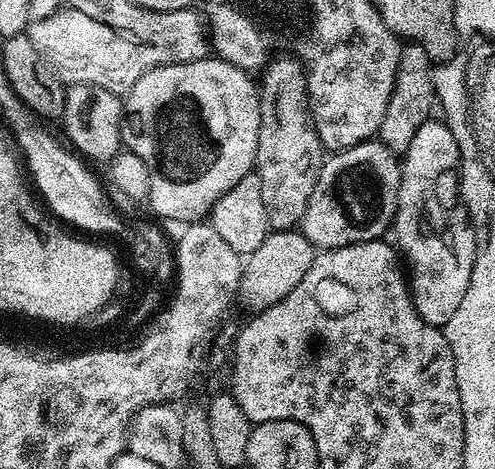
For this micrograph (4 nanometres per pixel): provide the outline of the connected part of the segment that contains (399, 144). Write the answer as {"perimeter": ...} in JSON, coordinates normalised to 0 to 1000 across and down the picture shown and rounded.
{"perimeter":[[[816,90],[806,104],[806,136],[798,158],[798,188],[786,207],[786,226],[778,230],[778,249],[770,249],[764,299],[784,318],[800,326],[820,326],[826,301],[842,286],[842,275],[873,252],[881,235],[883,209],[875,128],[846,92]]]}

